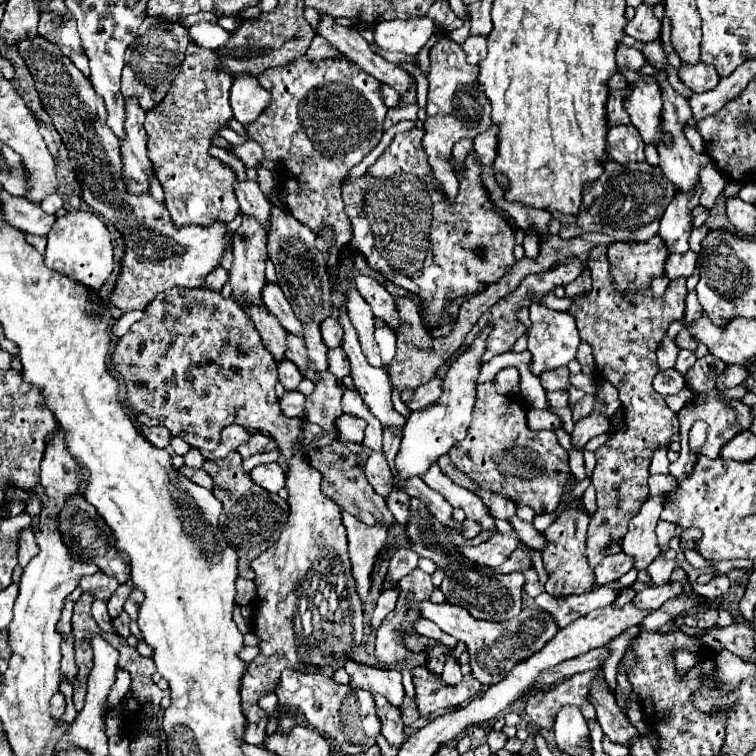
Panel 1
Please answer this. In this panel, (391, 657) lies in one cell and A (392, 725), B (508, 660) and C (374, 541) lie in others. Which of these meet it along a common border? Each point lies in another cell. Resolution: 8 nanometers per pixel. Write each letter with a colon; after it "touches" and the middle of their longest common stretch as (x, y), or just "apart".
A: apart
B: touches (420, 608)
C: apart

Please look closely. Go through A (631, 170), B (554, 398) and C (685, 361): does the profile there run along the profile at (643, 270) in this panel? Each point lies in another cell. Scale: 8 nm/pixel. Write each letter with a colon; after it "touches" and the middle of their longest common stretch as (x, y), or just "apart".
A: touches (637, 241)
B: apart
C: apart

